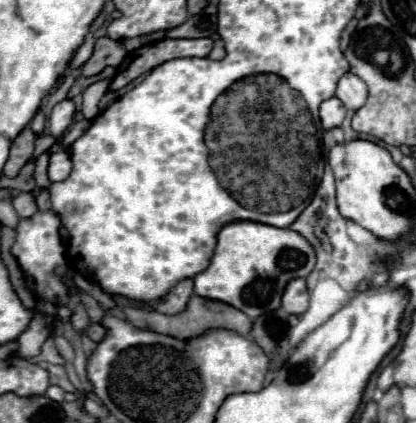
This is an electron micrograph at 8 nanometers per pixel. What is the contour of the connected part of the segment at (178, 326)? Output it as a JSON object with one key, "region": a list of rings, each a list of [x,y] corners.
{"region":[[[193,295],[189,299],[189,307],[185,311],[181,311],[181,315],[161,315],[149,307],[133,307],[133,305],[125,307],[123,313],[135,327],[151,329],[155,333],[165,333],[165,335],[171,335],[177,339],[191,339],[191,337],[197,337],[197,335],[201,335],[213,327],[225,327],[225,329],[237,331],[239,335],[247,335],[251,331],[251,325],[253,325],[253,321],[245,313],[237,311],[235,307],[229,307],[227,303],[221,303],[221,301],[209,301],[209,299],[199,297],[199,295]]]}

